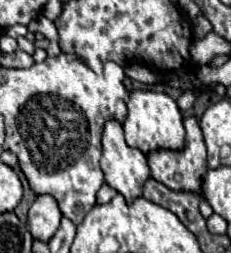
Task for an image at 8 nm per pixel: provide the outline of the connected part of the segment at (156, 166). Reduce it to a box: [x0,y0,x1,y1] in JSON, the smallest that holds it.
[147,115,207,191]

